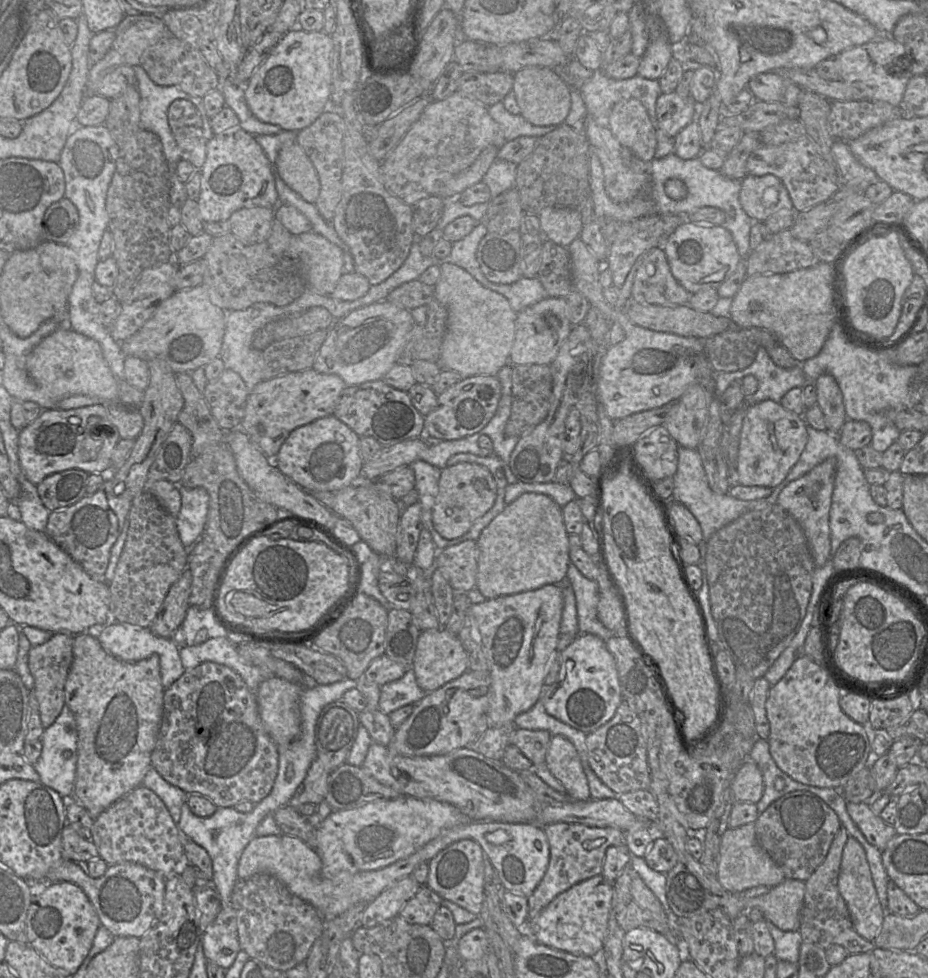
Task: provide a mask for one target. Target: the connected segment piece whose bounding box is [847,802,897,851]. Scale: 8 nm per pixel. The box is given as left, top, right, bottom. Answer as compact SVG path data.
M847 802L847 812L867 841L880 851L897 835L894 826L876 815L869 803Z

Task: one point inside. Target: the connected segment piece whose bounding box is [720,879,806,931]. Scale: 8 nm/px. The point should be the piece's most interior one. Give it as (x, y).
(781, 906)

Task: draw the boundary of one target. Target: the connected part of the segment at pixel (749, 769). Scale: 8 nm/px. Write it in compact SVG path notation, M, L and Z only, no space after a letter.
M750 759L742 763L737 769L729 786L735 802L756 804L764 792L762 773Z

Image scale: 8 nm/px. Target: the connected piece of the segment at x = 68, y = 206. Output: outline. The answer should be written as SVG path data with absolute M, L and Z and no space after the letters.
M65 196L51 204L43 217L44 239L66 244L78 227L79 213Z

